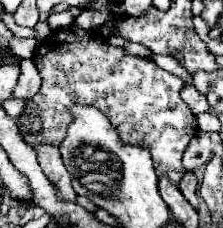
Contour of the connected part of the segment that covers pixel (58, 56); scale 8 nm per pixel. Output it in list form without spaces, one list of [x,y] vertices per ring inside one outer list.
[[[75,25],[59,29],[41,41],[33,61],[43,83],[39,93],[25,103],[25,109],[39,117],[41,129],[31,133],[19,125],[27,145],[61,145],[67,127],[73,121],[71,107],[93,105],[109,117],[123,143],[143,145],[149,149],[157,173],[179,185],[185,175],[185,167],[181,165],[183,151],[197,133],[197,119],[189,113],[189,107],[179,95],[185,87],[179,77],[157,67],[153,59],[127,55],[123,49],[109,45],[107,39],[95,31],[83,31]]]

